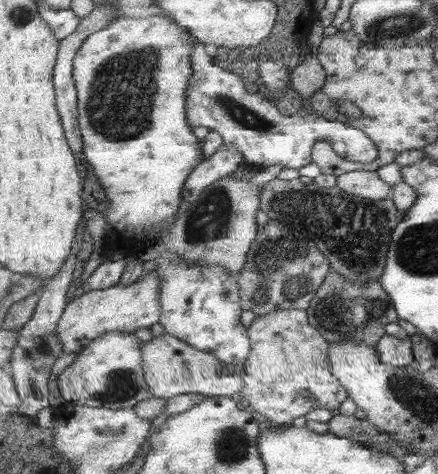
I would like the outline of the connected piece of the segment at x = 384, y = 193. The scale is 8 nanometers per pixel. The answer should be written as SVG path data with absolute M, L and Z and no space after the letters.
M358 170L338 176L338 187L344 192L371 201L383 201L391 197L393 186L384 182L378 171Z

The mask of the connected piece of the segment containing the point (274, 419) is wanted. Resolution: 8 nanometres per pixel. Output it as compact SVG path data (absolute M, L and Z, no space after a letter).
M308 309L273 311L265 316L258 315L255 323L248 329L252 351L246 362L243 394L255 410L269 418L273 427L291 426L295 418L305 416L313 408L326 408L330 411L339 409L349 397L347 389L334 375L330 363L330 342L309 323L309 315Z

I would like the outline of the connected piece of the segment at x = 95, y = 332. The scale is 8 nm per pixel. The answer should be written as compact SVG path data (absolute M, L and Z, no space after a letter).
M157 270L143 275L134 285L123 286L117 284L105 290L87 291L80 297L70 301L66 311L59 321L57 336L62 340L64 352L75 352L79 354L87 343L99 339L105 332L125 332L125 334L135 333L141 328L150 328L153 324L160 323L162 320L162 276Z

